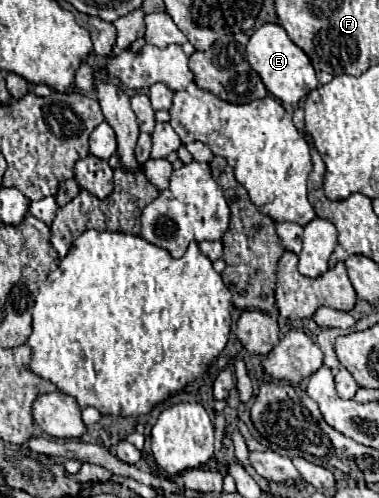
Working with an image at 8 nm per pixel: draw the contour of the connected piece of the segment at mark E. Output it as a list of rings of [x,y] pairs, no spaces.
[[[264,24],[250,36],[248,62],[262,78],[266,90],[274,98],[278,98],[282,104],[296,106],[296,104],[300,104],[302,98],[308,96],[310,90],[314,90],[318,86],[318,80],[316,80],[316,74],[314,74],[314,68],[312,68],[308,56],[288,38],[286,30],[278,24]]]

